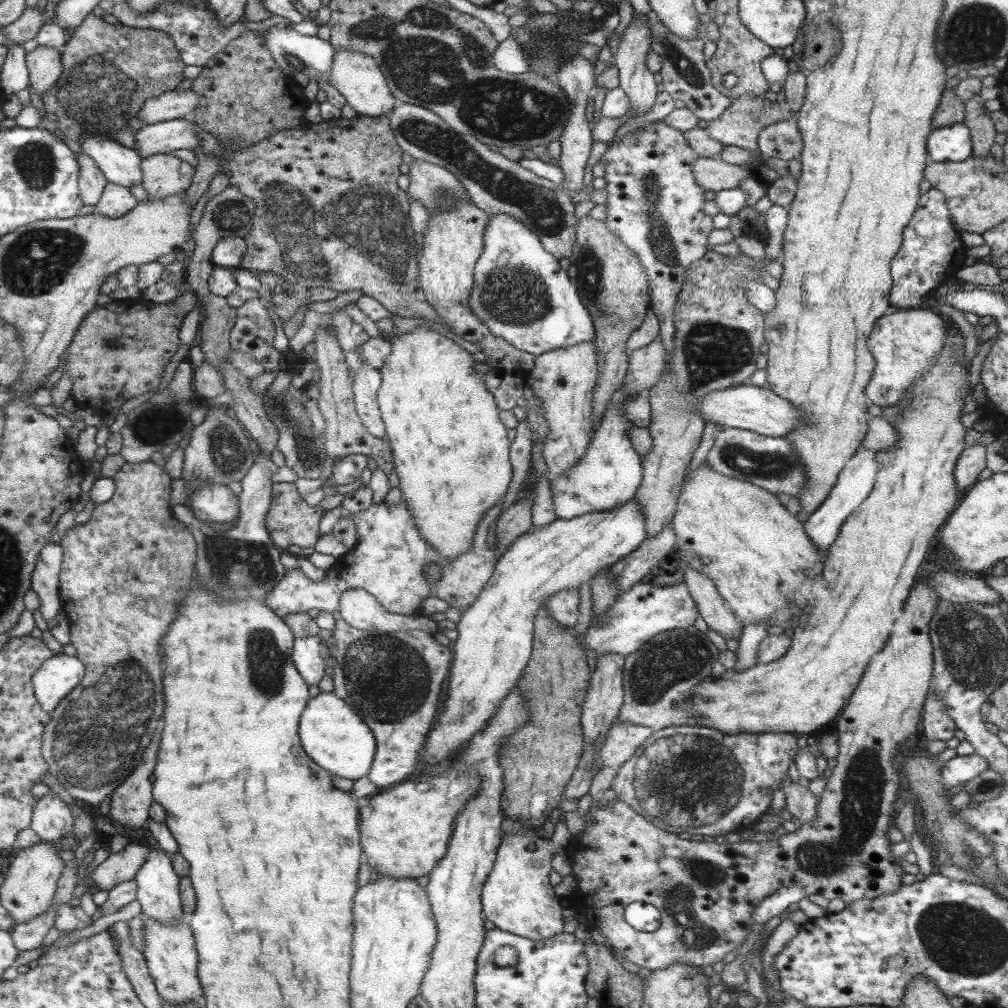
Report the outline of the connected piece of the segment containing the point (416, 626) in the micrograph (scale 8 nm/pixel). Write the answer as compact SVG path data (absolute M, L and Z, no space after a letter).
M349 588L339 595L339 614L345 624L361 630L378 629L383 632L422 630L431 634L439 631L437 617L387 612L372 594L363 588Z

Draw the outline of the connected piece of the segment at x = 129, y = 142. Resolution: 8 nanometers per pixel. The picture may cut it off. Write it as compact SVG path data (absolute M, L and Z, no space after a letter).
M93 14L71 31L70 41L60 50L64 71L60 79L41 96L45 116L41 128L58 134L62 132L64 140L73 140L81 144L82 136L101 132L120 141L127 148L136 148L136 134L145 125L139 117L141 107L147 99L159 96L177 88L184 79L184 61L180 59L179 50L174 41L165 32L153 28L131 28L126 24L113 25L109 20Z

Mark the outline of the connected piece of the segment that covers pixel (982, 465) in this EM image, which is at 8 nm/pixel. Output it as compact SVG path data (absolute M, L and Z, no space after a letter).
M973 443L966 448L956 462L956 487L968 489L977 482L977 476L986 468L985 447L980 443Z

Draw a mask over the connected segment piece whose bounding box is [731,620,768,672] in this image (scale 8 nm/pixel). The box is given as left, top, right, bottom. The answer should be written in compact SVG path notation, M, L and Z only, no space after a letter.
M762 620L761 622L758 622L757 624L748 624L747 626L743 626L741 629L740 635L738 636L738 649L735 652L735 655L737 657L737 664L731 668L731 672L745 672L746 668L751 668L753 665L756 664L755 662L755 651L757 648L757 644L759 644L763 638L767 636L766 634L766 628L767 623L765 623L765 620Z

